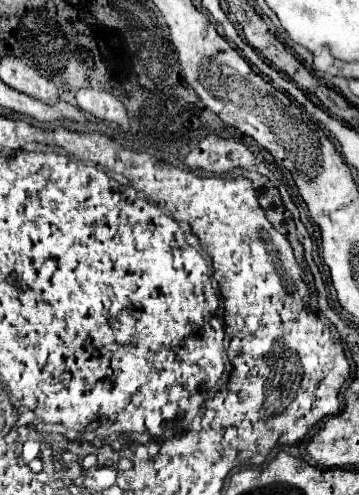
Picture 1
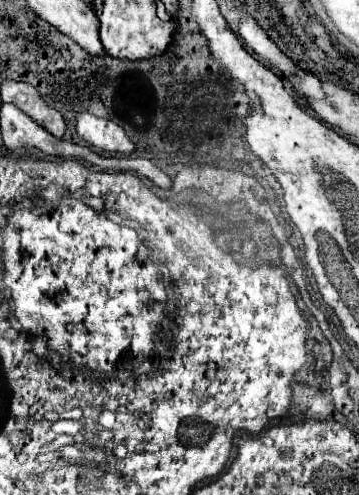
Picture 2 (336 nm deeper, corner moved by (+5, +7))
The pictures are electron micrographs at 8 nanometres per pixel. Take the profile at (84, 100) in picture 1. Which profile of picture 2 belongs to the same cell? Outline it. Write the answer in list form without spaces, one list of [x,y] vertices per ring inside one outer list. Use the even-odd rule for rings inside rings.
[[[91,113],[77,115],[77,133],[91,145],[103,151],[117,151],[117,153],[133,153],[135,145],[127,137],[125,129],[111,119],[101,119]]]

